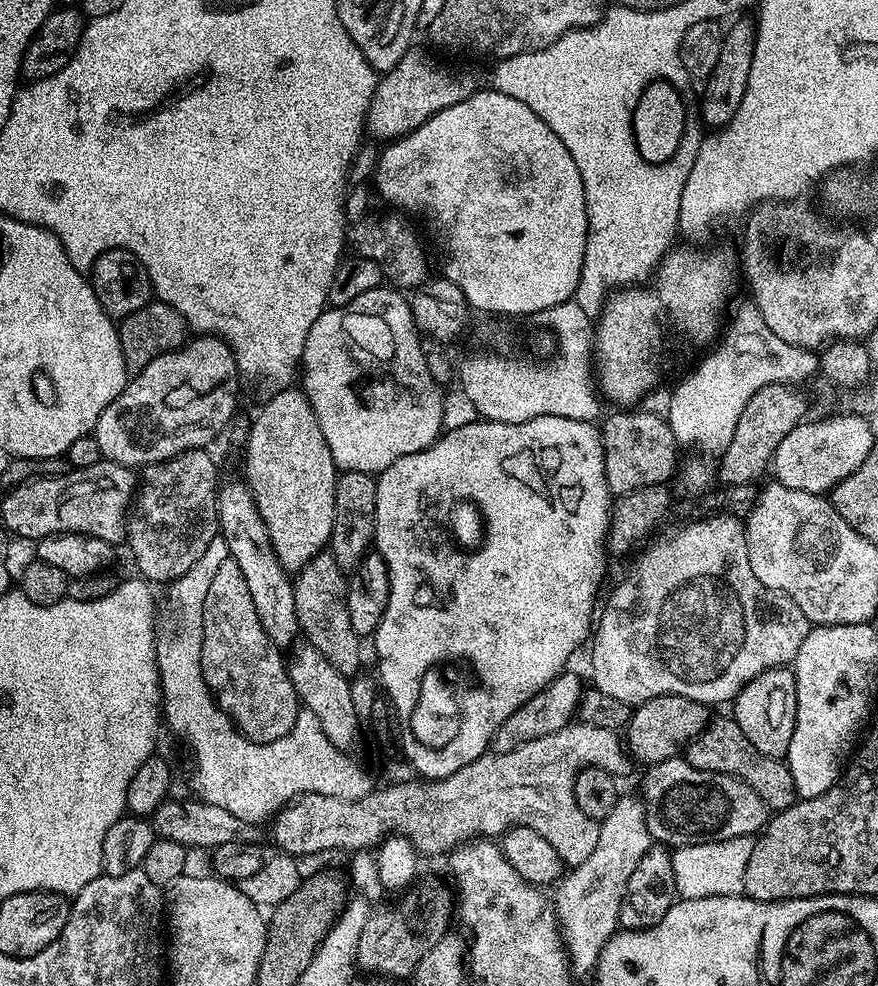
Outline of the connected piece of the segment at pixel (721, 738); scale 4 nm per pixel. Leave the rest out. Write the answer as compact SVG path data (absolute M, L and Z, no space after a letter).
M731 718L709 719L706 727L688 744L686 759L690 766L703 772L720 772L723 776L735 776L744 781L750 786L750 790L758 794L758 798L762 798L769 810L788 808L798 799L794 778L790 778L787 763L783 759L758 751L754 742L750 742L746 734L742 734L742 730Z

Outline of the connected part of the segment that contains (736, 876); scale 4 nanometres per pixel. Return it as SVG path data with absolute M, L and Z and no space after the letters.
M739 836L722 842L681 844L672 852L672 877L677 897L706 898L707 896L738 896L743 893L746 862L756 845L751 836Z

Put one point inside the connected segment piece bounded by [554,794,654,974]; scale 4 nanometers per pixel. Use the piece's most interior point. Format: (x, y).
(588, 905)

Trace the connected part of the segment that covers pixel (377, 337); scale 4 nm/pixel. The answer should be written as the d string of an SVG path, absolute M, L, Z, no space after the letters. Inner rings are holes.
M392 286L366 290L341 308L329 307L306 334L302 361L302 390L322 426L322 438L330 446L340 472L385 472L398 458L426 450L442 435L443 400L441 385L430 378L420 345L422 336L412 317L411 303L403 291Z

